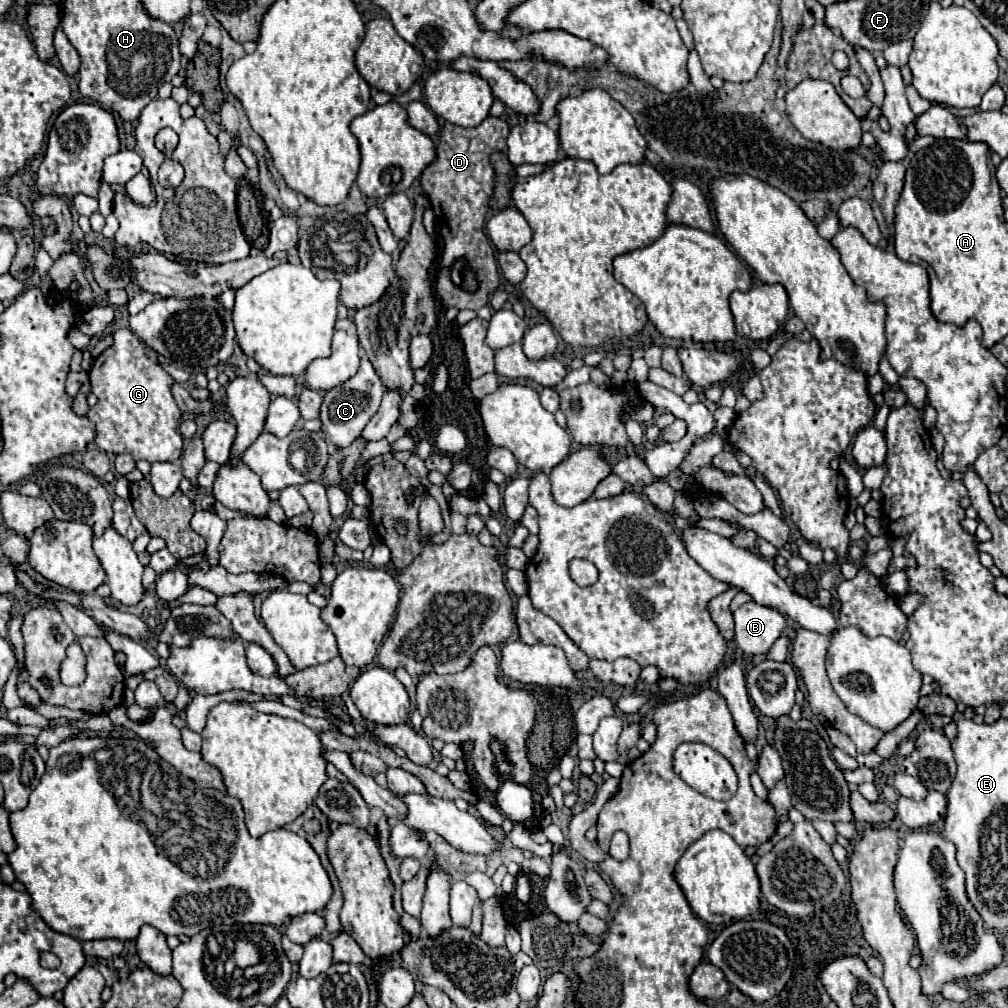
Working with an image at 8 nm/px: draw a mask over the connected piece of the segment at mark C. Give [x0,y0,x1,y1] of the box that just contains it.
[319,356,385,448]

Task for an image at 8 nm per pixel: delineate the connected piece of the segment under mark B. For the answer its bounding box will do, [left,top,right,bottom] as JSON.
[735,602,785,654]

